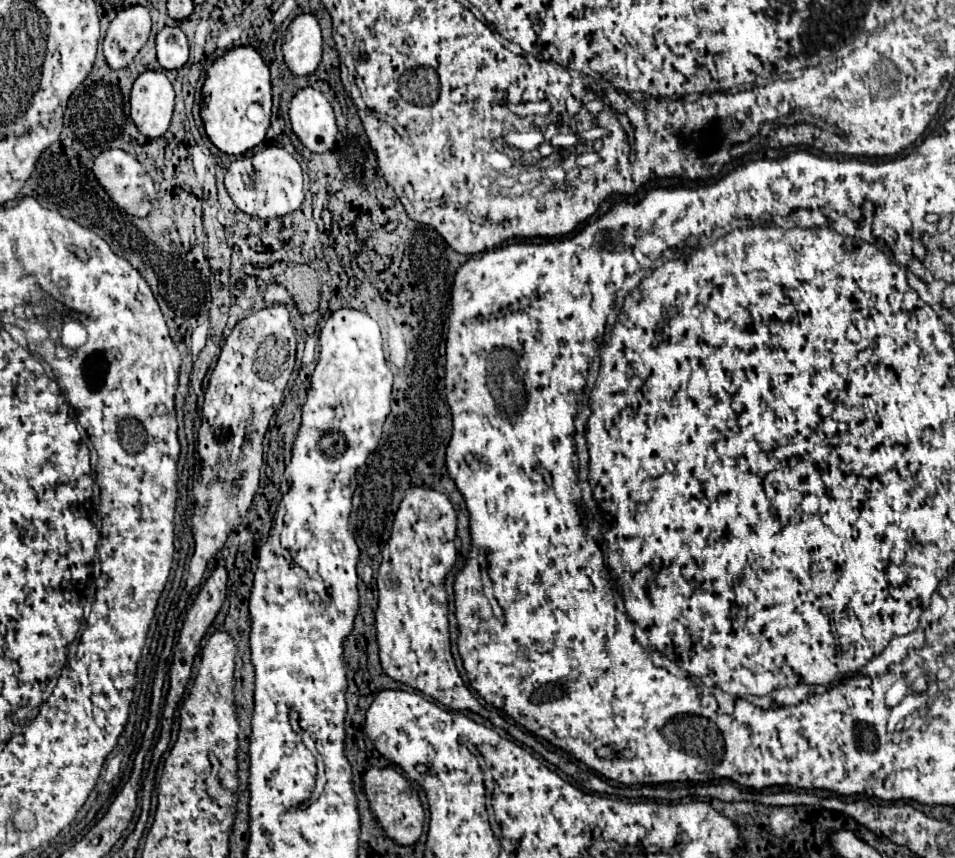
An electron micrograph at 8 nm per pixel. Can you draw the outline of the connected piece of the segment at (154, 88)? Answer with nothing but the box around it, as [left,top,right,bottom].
[130,72,174,138]

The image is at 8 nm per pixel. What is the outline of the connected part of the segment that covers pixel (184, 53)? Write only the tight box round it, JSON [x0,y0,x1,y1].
[156,26,188,70]

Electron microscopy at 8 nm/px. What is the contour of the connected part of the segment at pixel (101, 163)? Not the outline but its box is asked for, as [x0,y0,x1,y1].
[94,150,154,216]

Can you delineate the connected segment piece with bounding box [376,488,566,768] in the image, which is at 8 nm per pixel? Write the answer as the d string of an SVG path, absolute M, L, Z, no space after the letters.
M410 488L400 502L394 518L392 534L382 548L382 564L378 572L378 638L384 672L414 690L438 700L452 710L470 710L488 718L494 726L504 728L514 740L540 752L550 764L562 768L562 760L552 750L544 748L536 736L506 722L498 714L486 710L462 682L448 638L448 598L444 578L456 562L456 512L450 500L432 488Z

